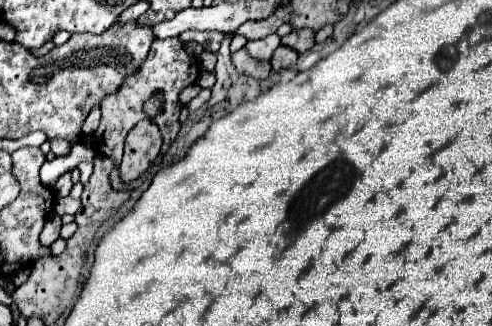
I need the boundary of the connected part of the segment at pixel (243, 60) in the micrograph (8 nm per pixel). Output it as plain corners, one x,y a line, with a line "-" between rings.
239,49
237,53
233,53
231,55
231,61
233,61
233,65
235,65
235,69
239,73
249,75
249,77
259,79
259,81
267,79
269,73
271,73
271,65
269,63
263,63
263,61
257,61
257,59
249,57
245,49

